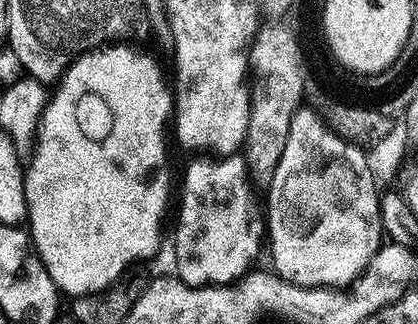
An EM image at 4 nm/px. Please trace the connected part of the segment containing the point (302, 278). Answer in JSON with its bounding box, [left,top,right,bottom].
[265,105,385,289]

